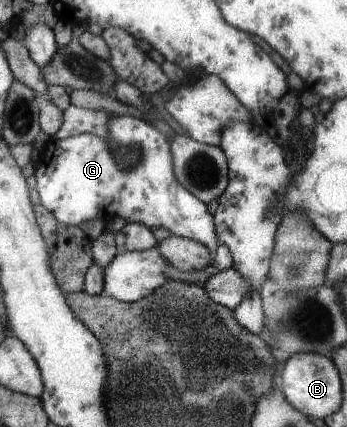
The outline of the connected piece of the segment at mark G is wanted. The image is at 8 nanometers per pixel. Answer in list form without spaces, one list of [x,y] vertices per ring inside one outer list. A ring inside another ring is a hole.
[[[113,114],[109,128],[107,137],[85,132],[65,140],[50,139],[34,163],[36,190],[42,206],[69,227],[95,217],[108,222],[119,216],[125,221],[146,225],[152,231],[165,228],[173,236],[202,242],[214,255],[219,243],[213,215],[207,210],[208,205],[178,180],[167,135],[149,120],[127,115]],[[109,137],[125,147],[140,145],[141,161],[129,171],[121,171],[113,163],[107,143]]]

